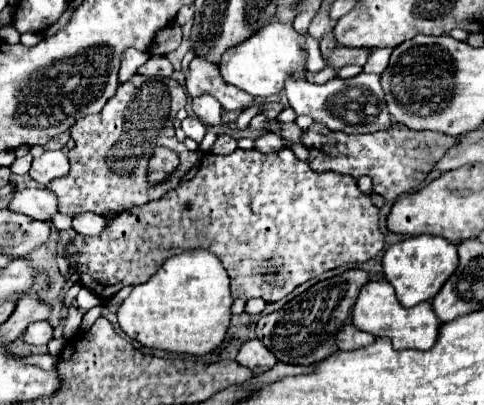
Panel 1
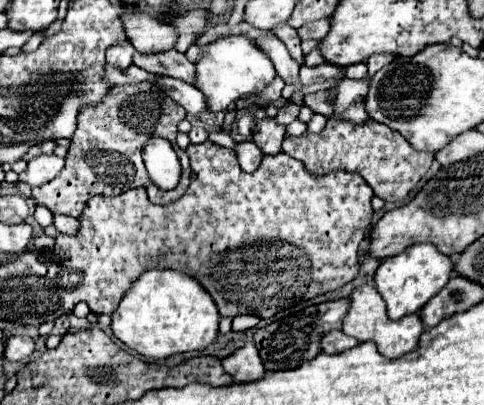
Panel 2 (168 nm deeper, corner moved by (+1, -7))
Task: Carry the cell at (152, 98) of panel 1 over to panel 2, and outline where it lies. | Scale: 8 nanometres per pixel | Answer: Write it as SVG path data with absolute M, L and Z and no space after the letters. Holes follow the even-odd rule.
M145 81L137 85L117 85L109 89L109 95L97 107L81 107L77 119L77 131L67 149L63 171L49 183L33 187L33 199L39 205L51 209L51 213L63 213L79 217L85 203L93 195L121 195L135 187L146 187L149 200L157 205L167 205L179 199L191 181L191 167L185 151L175 143L177 125L187 117L187 111L171 101L157 85ZM153 137L165 137L171 141L179 153L183 167L183 179L171 191L159 191L147 175L147 169L141 159L141 145Z

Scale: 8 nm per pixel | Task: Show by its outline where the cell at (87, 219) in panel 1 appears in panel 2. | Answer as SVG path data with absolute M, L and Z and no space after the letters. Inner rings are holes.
M53 215L53 225L57 227L59 233L67 233L67 235L77 233L77 229L79 229L77 219L69 217L69 215Z

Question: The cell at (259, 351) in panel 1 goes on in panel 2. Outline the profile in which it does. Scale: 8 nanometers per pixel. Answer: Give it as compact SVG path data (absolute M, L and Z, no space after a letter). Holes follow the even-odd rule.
M247 343L245 347L237 349L229 357L225 357L221 363L223 363L223 369L229 375L233 375L233 379L237 383L255 381L255 379L261 379L265 375L265 367L263 367L261 357L257 353L257 347L253 343Z

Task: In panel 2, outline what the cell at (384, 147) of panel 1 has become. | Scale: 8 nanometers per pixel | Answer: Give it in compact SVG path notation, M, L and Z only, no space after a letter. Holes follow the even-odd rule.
M329 119L321 133L303 133L299 137L285 135L283 153L305 163L313 175L325 175L327 171L351 171L359 173L373 193L383 201L403 201L407 193L429 171L433 153L413 149L405 137L373 119L361 123L345 123L345 119Z

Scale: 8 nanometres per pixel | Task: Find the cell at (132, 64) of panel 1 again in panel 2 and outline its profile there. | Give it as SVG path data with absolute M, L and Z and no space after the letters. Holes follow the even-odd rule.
M115 43L113 47L109 47L107 51L107 63L119 67L119 69L127 69L133 63L133 45L131 43Z

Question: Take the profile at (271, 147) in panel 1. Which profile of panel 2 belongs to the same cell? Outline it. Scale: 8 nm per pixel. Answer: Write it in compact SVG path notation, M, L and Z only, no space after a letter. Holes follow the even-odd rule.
M241 141L235 145L235 155L239 159L239 165L243 171L255 171L261 163L261 149L253 141Z

